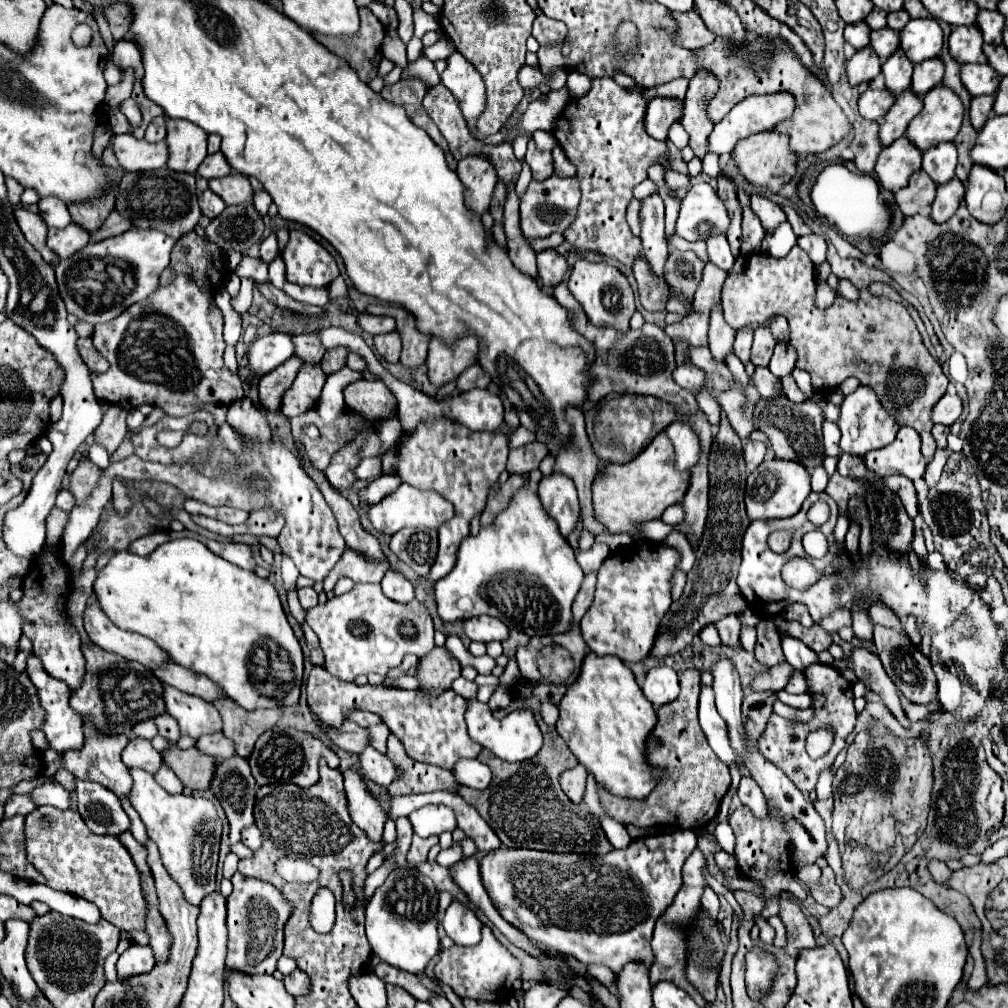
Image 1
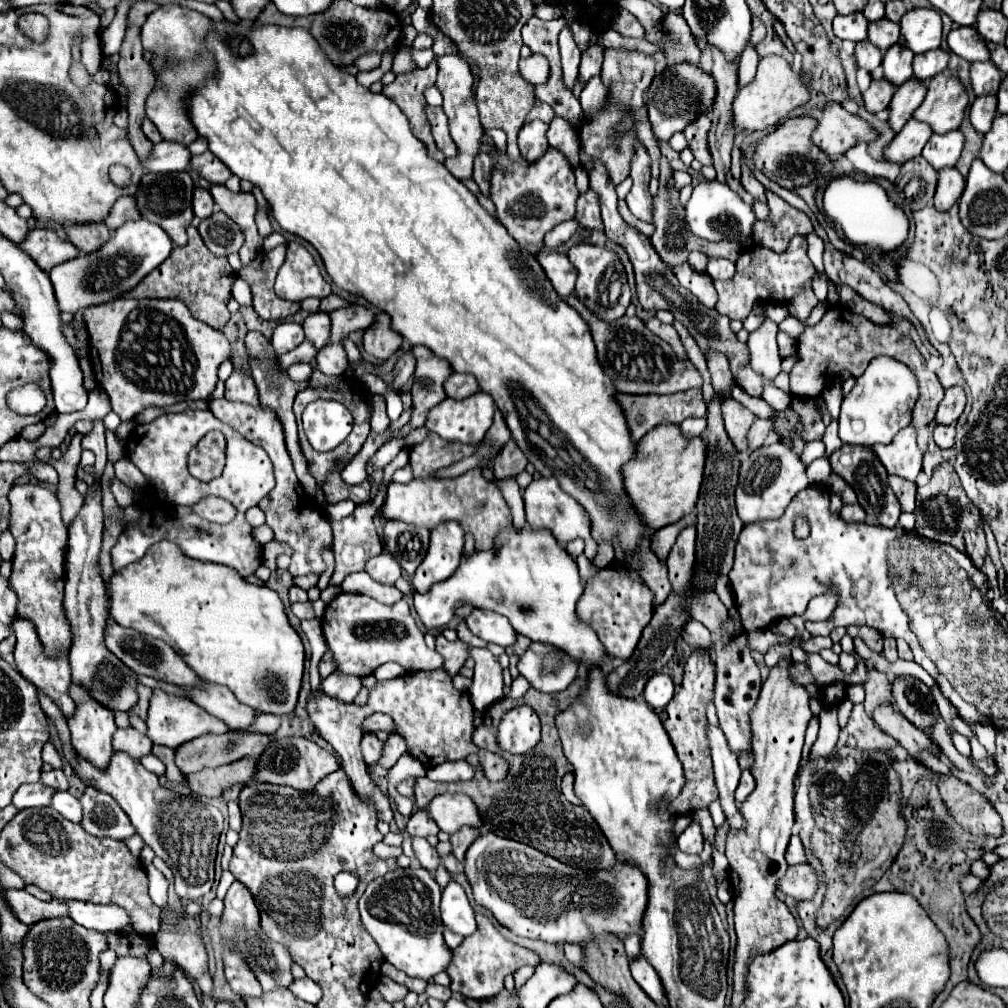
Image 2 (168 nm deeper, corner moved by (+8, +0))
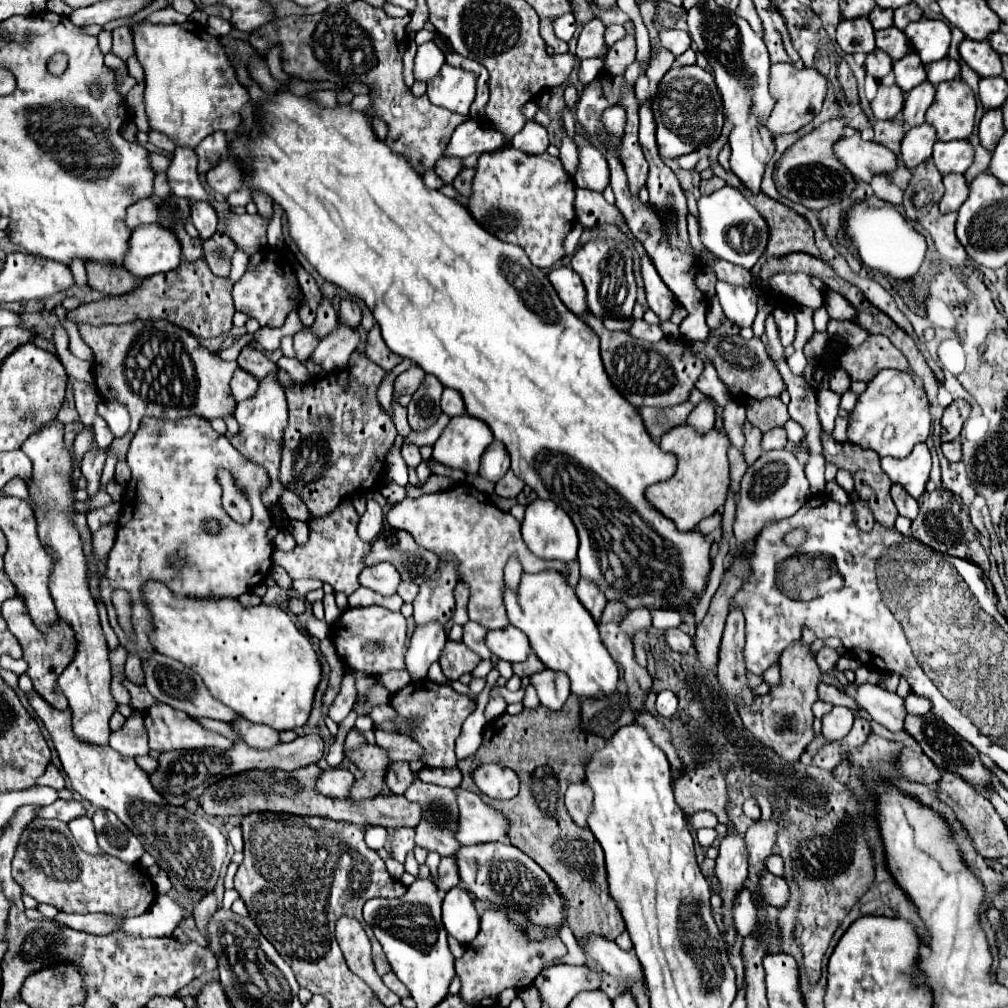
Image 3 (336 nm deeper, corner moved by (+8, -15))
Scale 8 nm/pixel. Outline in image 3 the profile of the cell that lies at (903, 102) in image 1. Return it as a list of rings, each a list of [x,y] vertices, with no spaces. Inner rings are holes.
[[[926,81],[920,83],[918,87],[914,87],[914,89],[908,93],[908,99],[906,99],[904,109],[902,109],[906,129],[924,123],[924,115],[926,115],[928,107],[930,107],[932,101],[934,101],[934,93],[936,93],[936,87],[934,87],[932,83],[926,83]]]

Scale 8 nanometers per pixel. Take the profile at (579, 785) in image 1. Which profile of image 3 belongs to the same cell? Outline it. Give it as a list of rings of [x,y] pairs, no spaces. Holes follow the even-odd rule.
[[[576,783],[570,785],[566,791],[566,809],[570,811],[570,817],[580,825],[580,827],[588,827],[586,819],[590,815],[590,807],[592,807],[592,791],[586,783]]]

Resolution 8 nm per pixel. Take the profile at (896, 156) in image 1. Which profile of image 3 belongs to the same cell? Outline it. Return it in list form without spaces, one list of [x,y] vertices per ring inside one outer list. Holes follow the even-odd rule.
[[[928,123],[908,129],[902,139],[902,159],[908,169],[914,169],[932,155],[932,145],[936,141],[936,131]]]

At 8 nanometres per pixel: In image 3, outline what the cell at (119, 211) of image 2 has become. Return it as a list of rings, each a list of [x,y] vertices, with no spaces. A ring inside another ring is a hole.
[[[152,197],[140,199],[138,203],[128,207],[126,225],[130,229],[136,229],[138,225],[144,225],[144,223],[156,223],[156,221],[158,221],[158,205],[156,201],[152,201]]]

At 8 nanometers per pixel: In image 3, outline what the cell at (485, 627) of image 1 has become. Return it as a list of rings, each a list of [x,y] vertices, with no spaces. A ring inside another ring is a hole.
[[[508,625],[506,629],[490,631],[486,637],[486,645],[490,647],[490,651],[494,655],[498,655],[500,659],[510,661],[510,663],[524,661],[532,653],[532,647],[530,647],[526,635],[512,625]]]

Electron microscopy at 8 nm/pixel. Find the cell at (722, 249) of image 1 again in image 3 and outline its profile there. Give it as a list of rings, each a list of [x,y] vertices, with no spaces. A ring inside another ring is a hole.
[[[724,281],[716,283],[716,291],[726,319],[736,323],[738,327],[752,327],[756,317],[756,301],[758,301],[756,293],[752,289],[728,285]]]

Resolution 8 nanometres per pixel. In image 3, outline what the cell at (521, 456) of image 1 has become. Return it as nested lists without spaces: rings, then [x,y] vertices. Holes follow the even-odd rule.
[[[508,471],[498,483],[496,483],[496,495],[498,497],[516,497],[520,491],[524,489],[524,483],[512,473],[512,471]]]

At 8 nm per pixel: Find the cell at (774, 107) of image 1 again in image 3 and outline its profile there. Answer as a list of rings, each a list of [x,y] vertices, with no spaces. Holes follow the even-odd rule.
[[[774,63],[770,67],[770,77],[774,77],[770,79],[770,85],[774,85],[776,103],[770,119],[762,125],[768,127],[774,135],[794,133],[820,113],[822,101],[826,95],[826,77],[820,75],[816,69],[808,69],[808,67],[798,69],[794,63]]]

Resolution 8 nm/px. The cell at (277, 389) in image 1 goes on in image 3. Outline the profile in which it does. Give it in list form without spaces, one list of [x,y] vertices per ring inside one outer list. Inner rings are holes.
[[[338,323],[336,329],[318,343],[316,351],[312,353],[312,361],[322,365],[322,369],[326,373],[340,371],[342,367],[346,367],[352,351],[358,347],[358,343],[360,343],[358,329]]]

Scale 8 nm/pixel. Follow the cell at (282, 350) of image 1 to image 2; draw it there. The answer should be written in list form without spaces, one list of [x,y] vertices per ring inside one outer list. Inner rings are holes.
[[[280,322],[274,328],[274,334],[270,338],[270,346],[276,356],[282,356],[290,350],[294,350],[304,340],[304,330],[300,324],[294,322]]]

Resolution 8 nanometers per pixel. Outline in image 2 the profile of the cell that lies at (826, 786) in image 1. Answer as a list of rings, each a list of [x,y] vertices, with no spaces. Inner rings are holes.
[[[824,706],[822,712],[818,714],[820,720],[820,732],[818,732],[818,740],[814,742],[812,750],[810,750],[810,762],[818,764],[824,758],[828,758],[836,746],[838,740],[838,718],[836,718],[836,706]]]

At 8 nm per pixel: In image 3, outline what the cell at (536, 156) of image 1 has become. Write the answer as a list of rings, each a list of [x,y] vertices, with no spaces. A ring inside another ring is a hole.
[[[528,121],[526,127],[510,141],[510,145],[528,155],[538,155],[538,153],[544,153],[550,143],[548,143],[548,133],[540,123]]]

